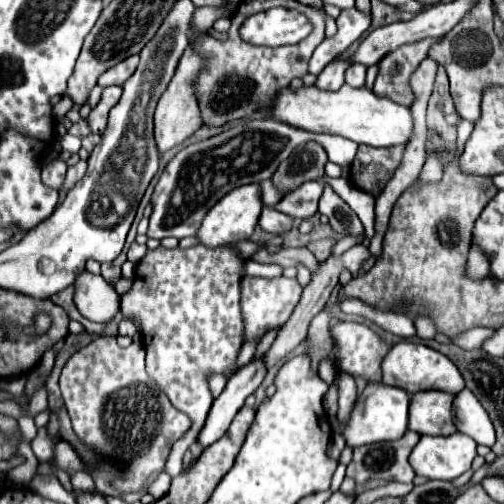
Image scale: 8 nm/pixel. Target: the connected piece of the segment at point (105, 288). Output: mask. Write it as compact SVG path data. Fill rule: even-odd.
M88 271L80 273L74 289L74 303L78 311L90 321L106 323L112 321L120 311L120 295L100 275L92 275Z

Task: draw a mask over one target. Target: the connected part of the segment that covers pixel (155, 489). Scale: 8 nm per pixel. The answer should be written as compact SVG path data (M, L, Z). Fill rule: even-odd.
M160 473L158 479L148 486L148 493L154 499L160 499L162 495L166 495L166 491L170 489L170 475L168 473Z

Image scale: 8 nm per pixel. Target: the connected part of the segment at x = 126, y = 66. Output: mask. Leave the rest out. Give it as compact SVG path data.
M132 55L128 59L124 59L122 63L114 65L110 71L106 71L100 79L98 79L98 85L100 87L110 87L110 85L122 85L128 77L134 75L138 67L138 55Z

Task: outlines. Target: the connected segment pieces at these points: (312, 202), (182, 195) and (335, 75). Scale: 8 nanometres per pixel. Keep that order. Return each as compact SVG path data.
M318 181L302 183L302 187L290 191L278 205L274 205L274 209L290 215L292 219L310 219L318 213L318 199L322 191L324 187Z
M250 119L248 123L238 123L210 139L184 147L166 165L158 179L152 195L152 215L146 235L154 239L182 239L196 235L202 219L206 217L210 207L214 207L214 203L222 199L222 195L230 193L234 187L270 179L278 165L292 153L292 149L306 141L320 143L326 149L330 161L338 165L348 165L358 151L358 145L354 141L342 139L338 135L308 133L274 119Z
M338 57L334 59L320 75L316 81L316 87L320 89L340 89L344 85L344 73L350 67L350 59Z

